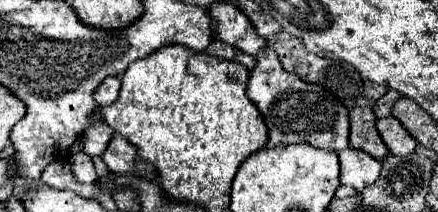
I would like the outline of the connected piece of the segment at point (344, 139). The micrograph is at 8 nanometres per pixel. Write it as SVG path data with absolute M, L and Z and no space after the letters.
M269 47L257 53L257 65L255 69L251 69L247 97L257 105L269 127L267 147L301 141L309 141L313 147L325 147L331 151L349 147L347 109L337 99L331 99L323 87L305 83L295 73L285 71L281 67L281 61L277 59L277 53Z

